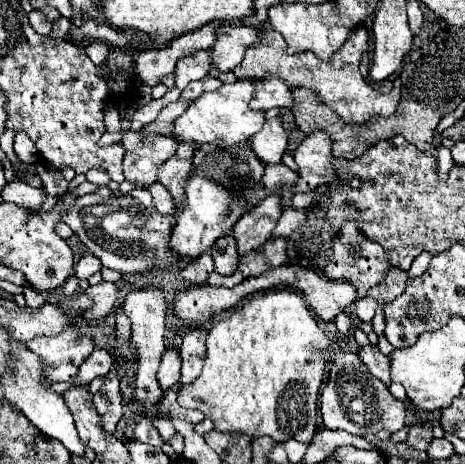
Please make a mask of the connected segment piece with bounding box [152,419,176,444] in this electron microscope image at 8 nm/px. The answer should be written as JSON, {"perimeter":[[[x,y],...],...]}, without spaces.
{"perimeter":[[[154,419],[152,423],[154,423],[154,427],[158,429],[163,444],[168,444],[169,440],[176,435],[176,431],[174,431],[174,427],[172,427],[172,423],[170,423],[168,419]]]}

